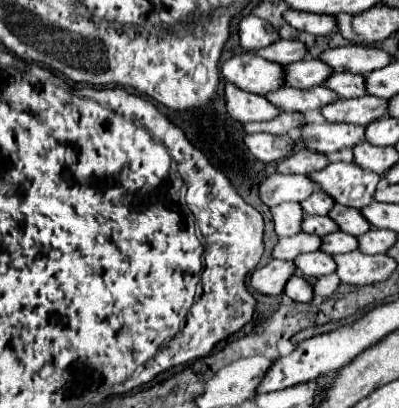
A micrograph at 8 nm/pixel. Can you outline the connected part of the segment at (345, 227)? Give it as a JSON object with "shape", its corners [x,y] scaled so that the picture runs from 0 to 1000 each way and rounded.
{"shape":[[[842,498],[827,512],[822,532],[832,532],[862,571],[877,571],[877,576],[892,576],[892,581],[902,581],[907,571],[917,571],[927,561],[927,547],[917,547],[912,527],[897,512],[882,512],[882,507],[867,507],[867,502],[852,502],[852,498]]]}

